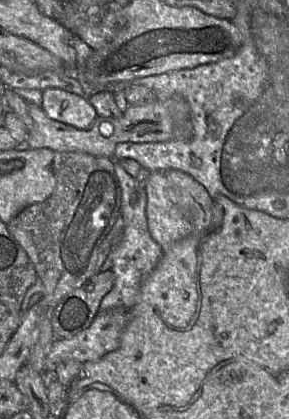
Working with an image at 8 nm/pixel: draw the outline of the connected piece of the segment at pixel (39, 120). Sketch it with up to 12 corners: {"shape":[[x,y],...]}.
{"shape":[[179,95],[97,116],[84,130],[28,104],[31,149],[113,158],[121,142],[192,136]]}

